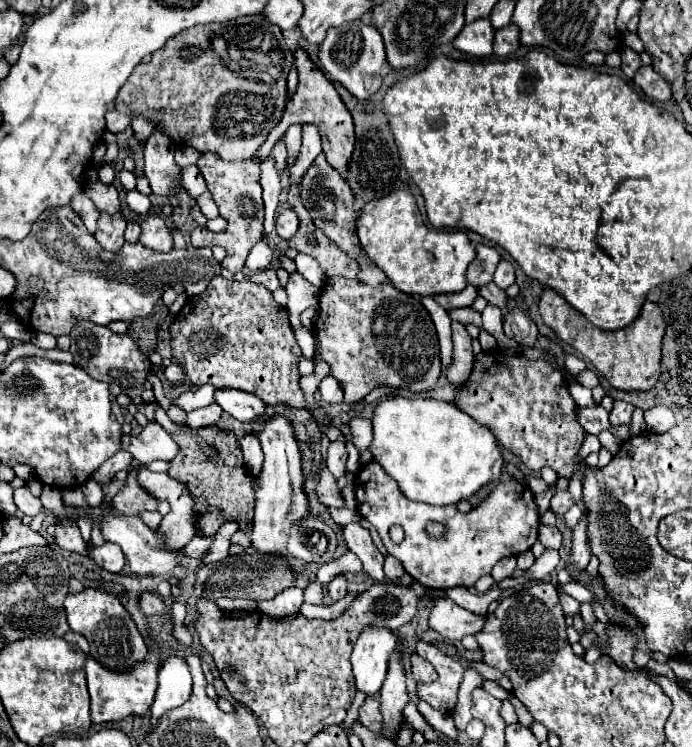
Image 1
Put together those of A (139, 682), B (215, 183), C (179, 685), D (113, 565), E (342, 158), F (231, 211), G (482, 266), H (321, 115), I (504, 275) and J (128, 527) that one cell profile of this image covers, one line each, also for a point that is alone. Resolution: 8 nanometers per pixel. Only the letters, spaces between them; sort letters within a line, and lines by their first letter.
A
B F
C
D
E H
G
I
J

